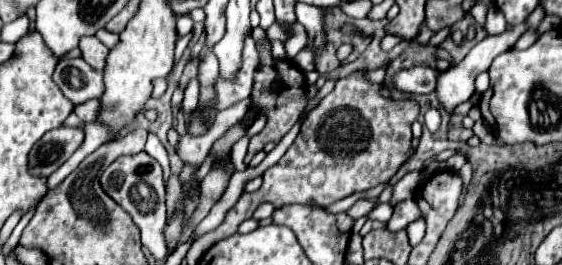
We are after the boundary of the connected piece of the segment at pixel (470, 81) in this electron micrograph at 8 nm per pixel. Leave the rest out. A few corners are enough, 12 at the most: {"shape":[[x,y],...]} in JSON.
{"shape":[[528,24],[486,36],[436,78],[440,108],[452,114],[474,94],[474,78],[510,50]]}

